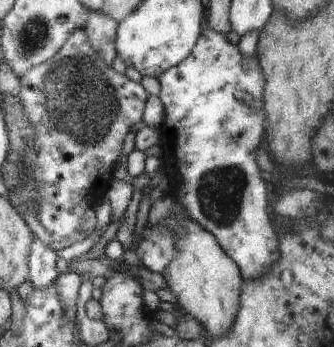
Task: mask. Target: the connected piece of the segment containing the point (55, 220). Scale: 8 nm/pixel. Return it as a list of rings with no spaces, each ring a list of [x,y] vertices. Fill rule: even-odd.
[[[83,28],[73,30],[55,56],[29,69],[20,78],[19,84],[18,101],[34,134],[28,147],[28,153],[34,156],[34,160],[26,165],[26,169],[37,182],[42,182],[42,188],[38,189],[36,216],[45,231],[51,234],[50,249],[56,252],[87,238],[83,230],[84,214],[107,197],[115,179],[114,169],[123,142],[130,129],[141,124],[148,94],[141,84],[121,75],[100,57],[90,45]]]

